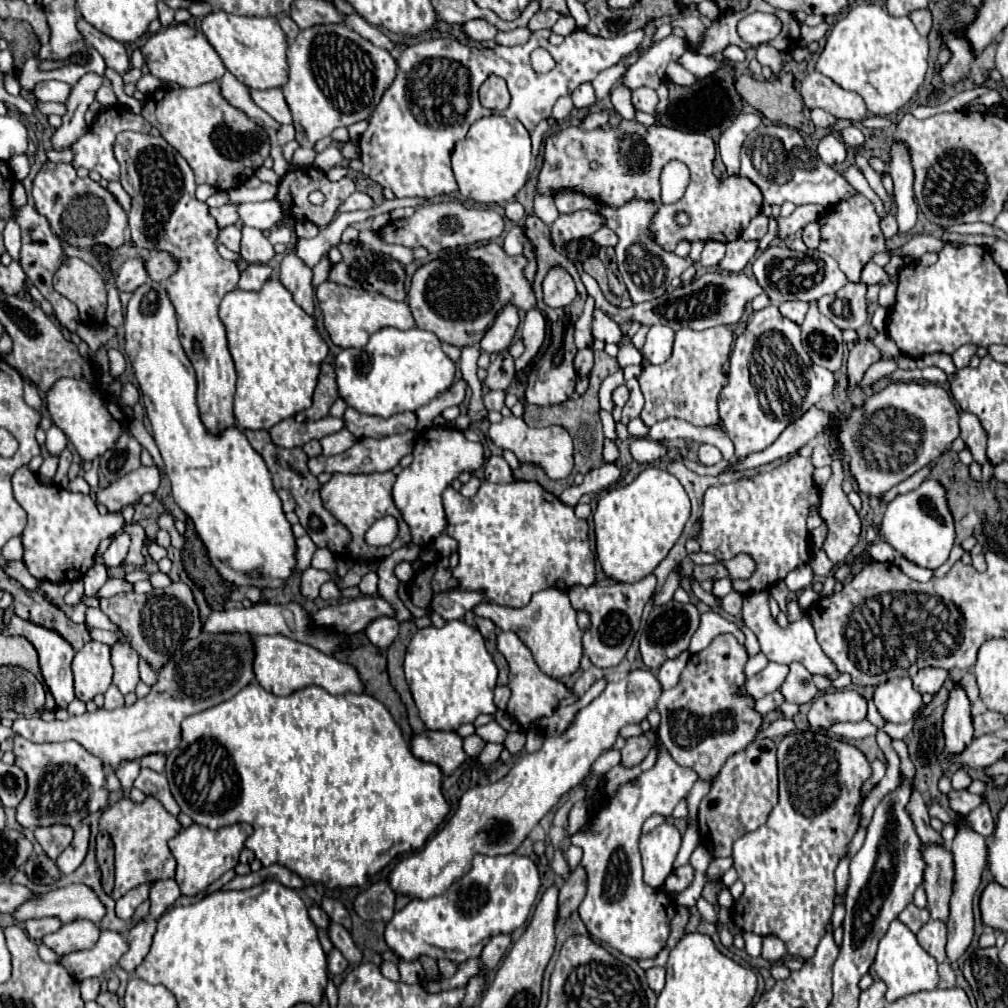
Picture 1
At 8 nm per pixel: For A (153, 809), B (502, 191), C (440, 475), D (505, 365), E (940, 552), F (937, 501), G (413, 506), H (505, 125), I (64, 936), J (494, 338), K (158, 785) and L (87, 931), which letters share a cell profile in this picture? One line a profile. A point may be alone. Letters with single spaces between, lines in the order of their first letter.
A
B H
C G
D
E F
I L
J
K

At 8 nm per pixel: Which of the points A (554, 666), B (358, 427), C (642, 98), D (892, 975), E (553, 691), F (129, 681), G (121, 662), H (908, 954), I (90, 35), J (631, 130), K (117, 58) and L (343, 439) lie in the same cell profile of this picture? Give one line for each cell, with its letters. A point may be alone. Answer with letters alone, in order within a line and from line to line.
A
B
C
D H
E
F G
I K
J
L

